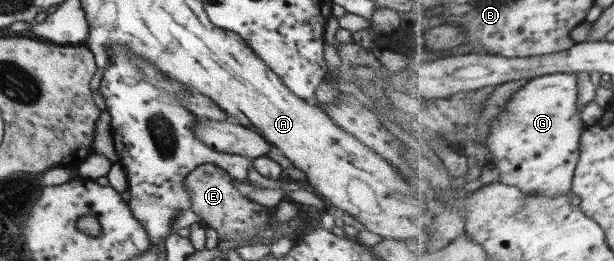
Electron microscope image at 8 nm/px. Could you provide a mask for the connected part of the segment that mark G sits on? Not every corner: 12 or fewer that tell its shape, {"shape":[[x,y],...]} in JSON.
{"shape":[[578,73],[514,92],[487,146],[500,182],[573,191],[587,122]]}

